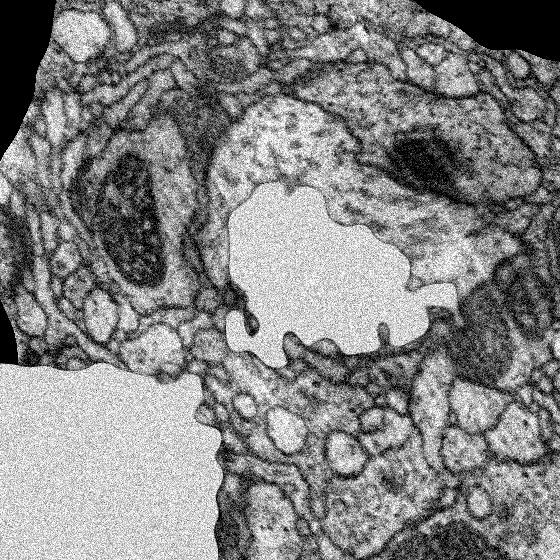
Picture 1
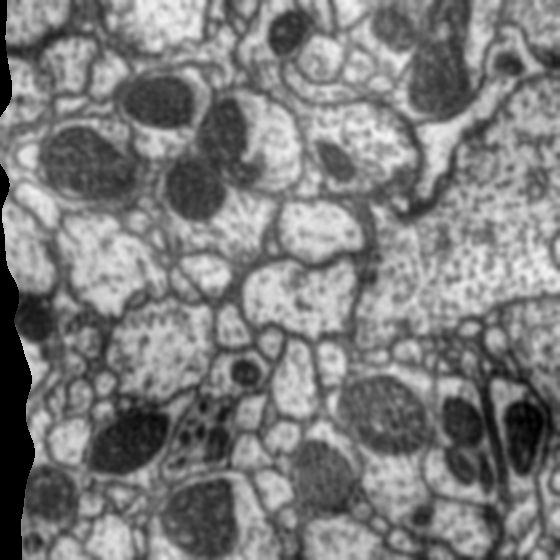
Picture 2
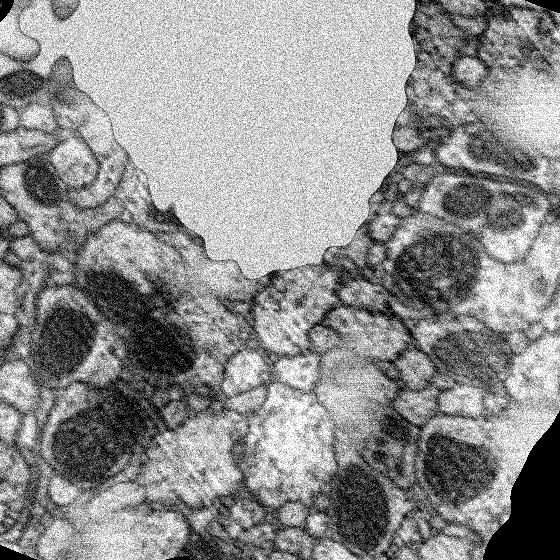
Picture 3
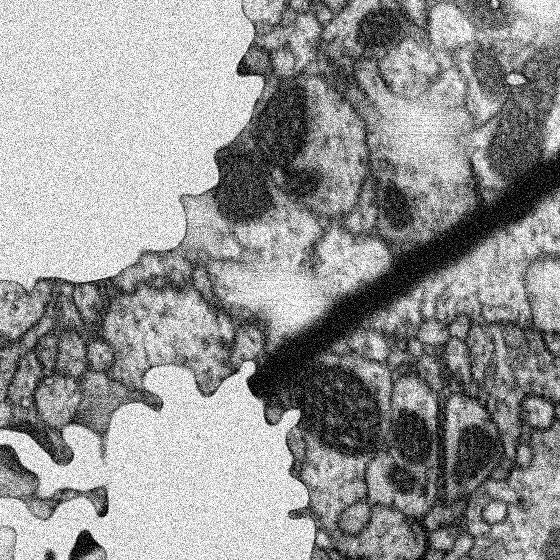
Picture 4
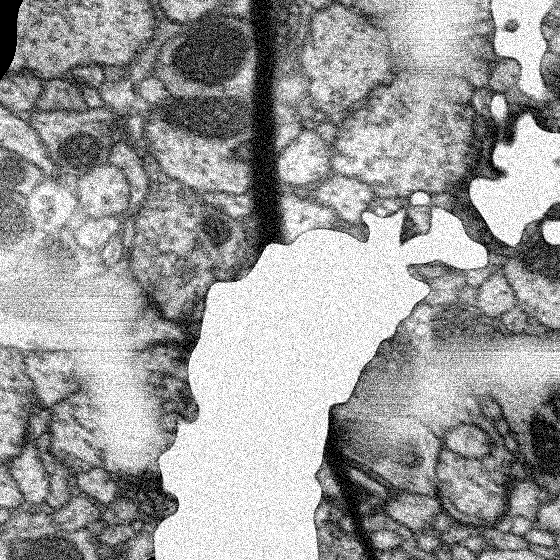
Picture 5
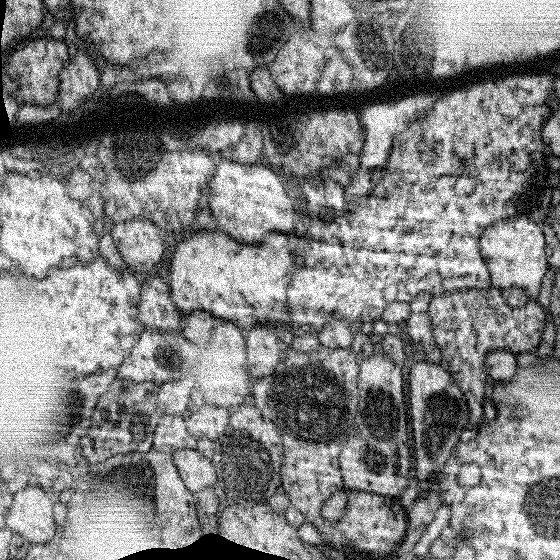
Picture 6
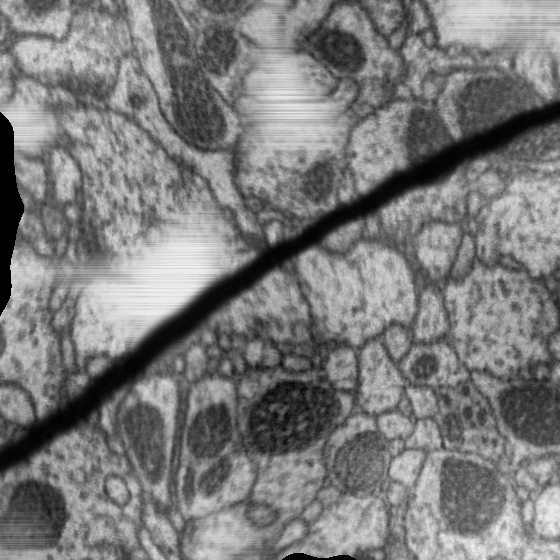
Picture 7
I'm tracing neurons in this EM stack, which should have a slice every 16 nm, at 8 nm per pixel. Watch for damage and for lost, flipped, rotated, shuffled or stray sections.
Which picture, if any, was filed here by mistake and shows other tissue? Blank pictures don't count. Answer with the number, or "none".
1

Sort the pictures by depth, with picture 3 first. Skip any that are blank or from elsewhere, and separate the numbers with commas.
3, 2, 7, 6, 4, 5

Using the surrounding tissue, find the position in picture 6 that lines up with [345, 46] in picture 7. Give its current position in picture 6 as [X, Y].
[260, 29]

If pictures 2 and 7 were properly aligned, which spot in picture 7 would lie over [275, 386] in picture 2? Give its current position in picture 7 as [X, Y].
[398, 383]

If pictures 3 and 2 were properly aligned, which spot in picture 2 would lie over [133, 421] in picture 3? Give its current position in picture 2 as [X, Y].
[114, 189]

